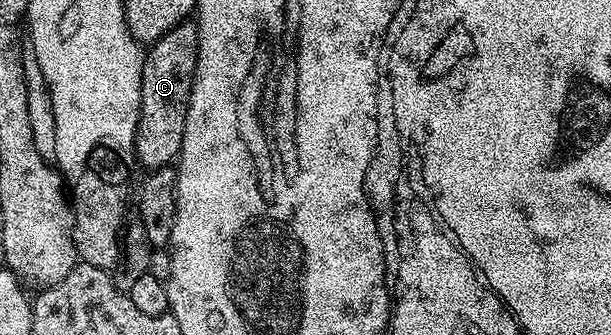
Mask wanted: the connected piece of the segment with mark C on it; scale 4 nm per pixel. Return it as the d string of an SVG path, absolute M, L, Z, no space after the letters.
M184 21L179 23L165 37L156 43L150 44L143 61L141 73L141 109L139 110L139 124L135 139L134 158L139 158L139 163L146 169L166 167L174 164L179 157L179 150L183 144L185 133L185 117L187 116L187 102L191 96L191 86L195 80L197 69L197 49L199 48L199 29L194 22Z

